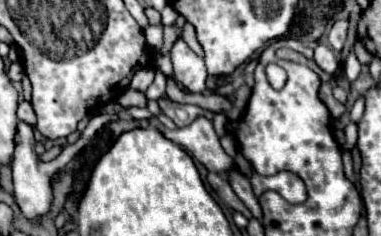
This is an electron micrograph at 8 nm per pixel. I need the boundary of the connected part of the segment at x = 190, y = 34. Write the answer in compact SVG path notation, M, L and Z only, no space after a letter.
M186 23L183 32L182 32L182 38L183 40L186 40L186 44L198 55L203 57L204 51L202 50L202 47L200 46L200 43L197 40L196 37L196 31L195 28L190 24Z

